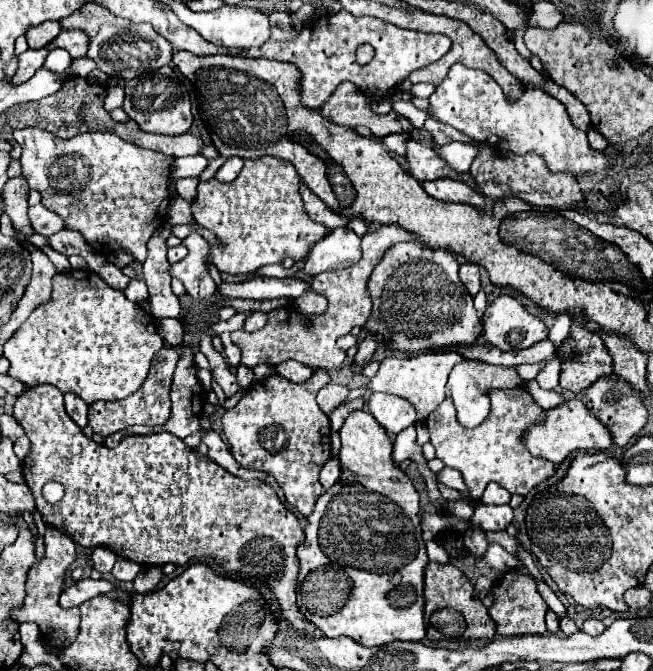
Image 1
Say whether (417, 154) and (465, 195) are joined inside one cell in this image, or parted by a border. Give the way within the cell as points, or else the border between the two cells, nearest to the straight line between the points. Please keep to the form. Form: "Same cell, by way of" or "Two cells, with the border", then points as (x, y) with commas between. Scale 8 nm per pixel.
Two cells, with the border (422, 183), (425, 181), (435, 181), (440, 178), (451, 178), (461, 180), (476, 189)

